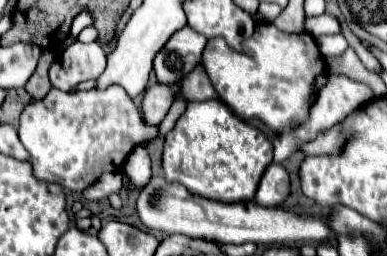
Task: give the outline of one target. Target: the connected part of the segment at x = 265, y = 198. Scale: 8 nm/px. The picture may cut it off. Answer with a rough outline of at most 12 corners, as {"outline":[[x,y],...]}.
{"outline":[[271,163],[261,177],[255,201],[281,205],[289,195],[289,175]]}

